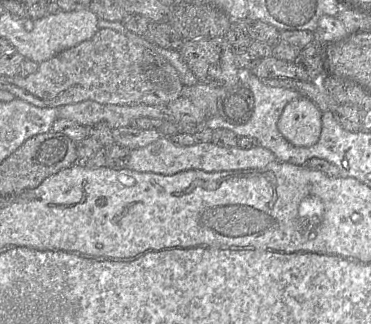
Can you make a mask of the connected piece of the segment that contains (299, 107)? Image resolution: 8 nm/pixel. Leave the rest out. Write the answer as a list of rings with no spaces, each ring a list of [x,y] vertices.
[[[300,96],[286,104],[277,127],[282,136],[293,145],[309,147],[319,140],[321,114],[310,99]]]

